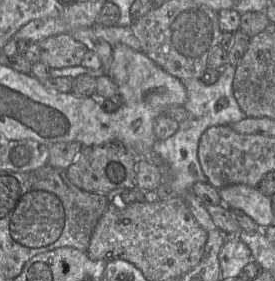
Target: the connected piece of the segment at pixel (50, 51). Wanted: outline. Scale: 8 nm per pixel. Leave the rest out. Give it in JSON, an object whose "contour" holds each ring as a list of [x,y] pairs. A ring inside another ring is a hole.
{"contour":[[[70,34],[49,36],[38,42],[40,61],[49,68],[65,68],[81,65],[88,48]]]}

